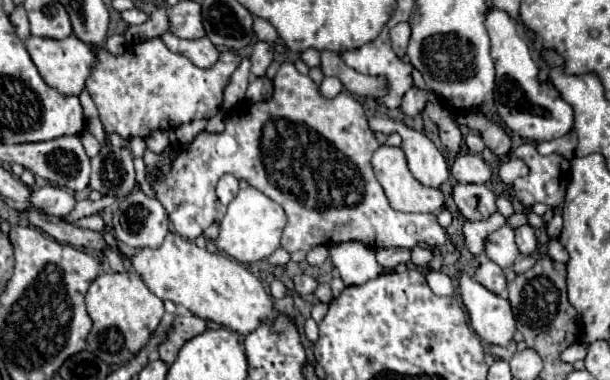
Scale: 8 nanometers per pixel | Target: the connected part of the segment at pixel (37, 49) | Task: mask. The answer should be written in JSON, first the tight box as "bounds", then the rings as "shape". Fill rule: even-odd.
{"bounds":[25,36,95,96],"shape":[[[31,36],[29,40],[25,40],[25,46],[47,86],[55,88],[57,92],[65,96],[79,96],[85,90],[85,80],[89,78],[91,64],[95,60],[95,54],[89,44],[81,42],[77,36],[69,36],[65,40],[49,40],[49,38]]]}

